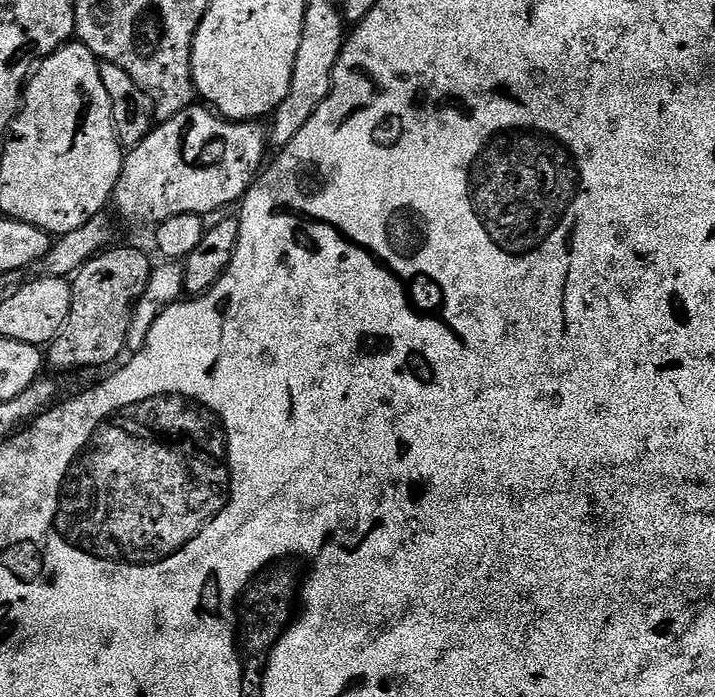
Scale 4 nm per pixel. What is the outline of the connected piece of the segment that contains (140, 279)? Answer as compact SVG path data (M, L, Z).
M116 247L100 251L71 277L70 314L59 334L47 345L49 365L56 368L100 368L103 364L115 365L125 355L132 311L150 282L154 264L148 261L146 253L136 248Z

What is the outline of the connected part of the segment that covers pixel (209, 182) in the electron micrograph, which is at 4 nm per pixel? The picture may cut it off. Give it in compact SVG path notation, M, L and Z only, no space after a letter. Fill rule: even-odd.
M208 106L182 110L174 118L157 123L151 134L125 155L124 169L116 183L114 208L116 204L121 218L132 224L155 226L178 214L204 216L210 210L235 205L257 179L265 163L264 147L267 149L269 144L263 123L225 120Z

